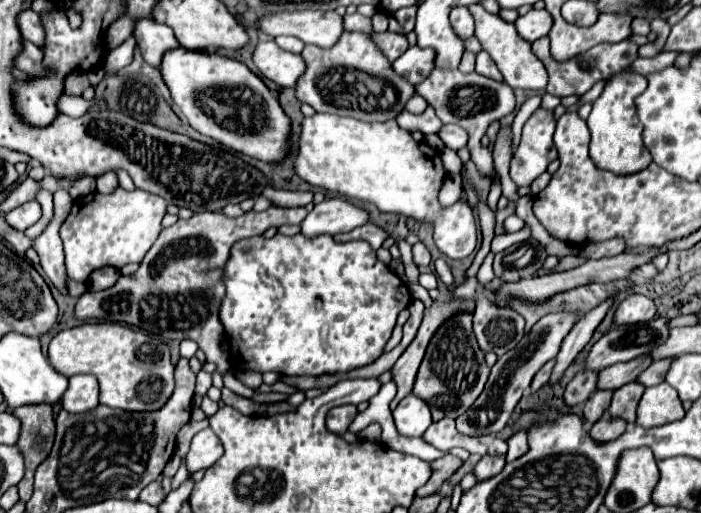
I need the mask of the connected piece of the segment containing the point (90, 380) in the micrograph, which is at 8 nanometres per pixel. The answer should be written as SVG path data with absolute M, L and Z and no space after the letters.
M74 375L62 397L62 409L68 413L84 413L98 405L98 381L90 375Z

